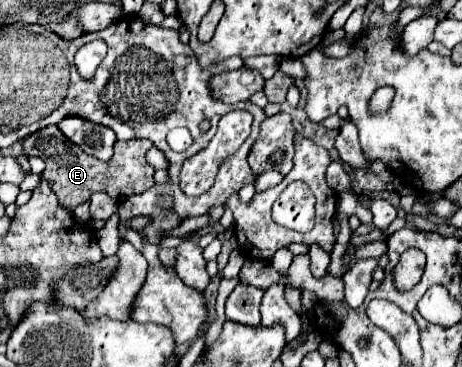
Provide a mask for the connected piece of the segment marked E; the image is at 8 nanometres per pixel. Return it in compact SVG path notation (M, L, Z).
M48 126L46 130L34 132L24 140L24 150L28 156L38 156L46 162L46 170L42 172L44 180L50 184L50 188L56 192L58 202L68 208L70 212L86 202L94 192L106 192L112 198L126 200L132 194L140 194L154 186L154 168L146 162L146 152L152 148L150 140L126 140L116 142L114 156L108 162L96 160L94 156L88 156L84 150L80 150L74 142L68 142L58 126Z

